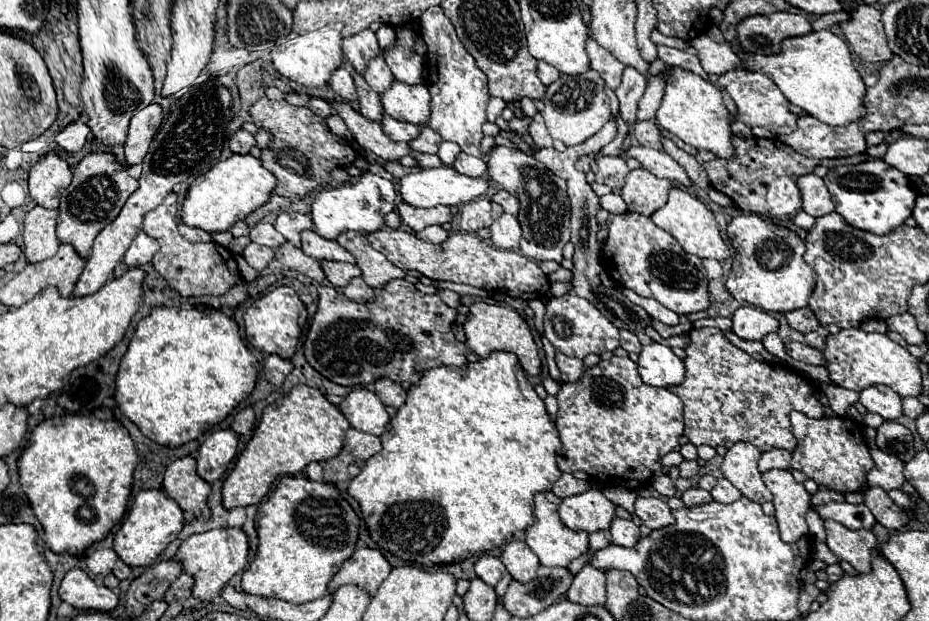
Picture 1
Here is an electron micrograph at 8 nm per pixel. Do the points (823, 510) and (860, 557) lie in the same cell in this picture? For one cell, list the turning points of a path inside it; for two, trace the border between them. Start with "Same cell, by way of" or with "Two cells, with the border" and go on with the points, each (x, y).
Two cells, with the border (824, 521), (828, 519), (835, 520), (835, 522), (840, 522), (843, 526), (853, 530), (872, 530)

